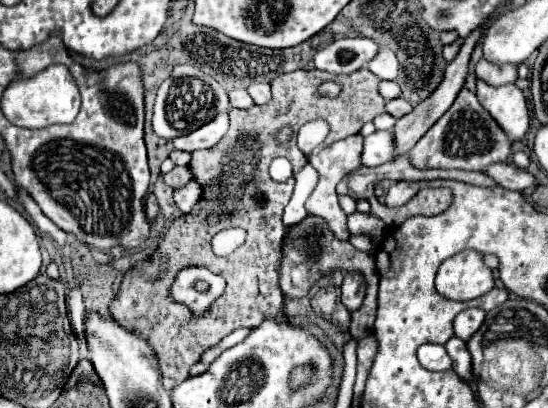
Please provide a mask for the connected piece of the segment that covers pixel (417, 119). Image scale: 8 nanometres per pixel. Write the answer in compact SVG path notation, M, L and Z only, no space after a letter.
M480 28L478 30L474 30L468 38L466 38L466 42L464 42L464 46L462 46L462 50L458 52L458 56L448 64L448 68L446 68L446 74L444 74L444 80L442 80L442 84L434 90L434 94L430 96L430 98L426 98L422 104L418 104L410 114L406 114L406 116L402 116L398 122L396 122L396 126L394 126L394 138L396 138L396 148L398 148L398 154L404 154L404 152L408 152L422 136L424 136L424 132L452 106L452 102L456 100L456 96L458 96L458 92L462 90L462 86L464 86L464 78L466 78L466 72L468 72L468 60L470 60L470 54L472 54L472 48L474 48L474 44L478 42L478 38L480 38Z

